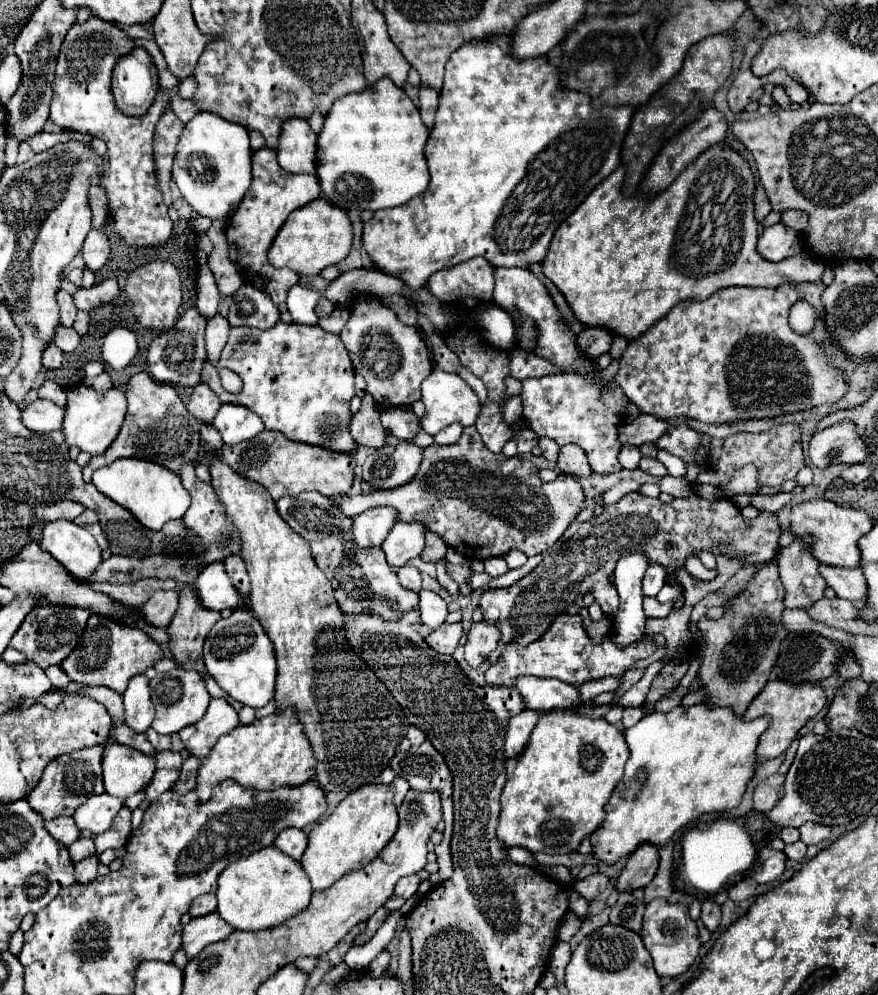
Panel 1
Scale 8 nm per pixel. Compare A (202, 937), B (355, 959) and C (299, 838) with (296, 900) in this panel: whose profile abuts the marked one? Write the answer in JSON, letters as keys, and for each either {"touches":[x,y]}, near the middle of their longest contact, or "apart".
{"A":{"touches":[224,920]},"B":"apart","C":{"touches":[285,853]}}

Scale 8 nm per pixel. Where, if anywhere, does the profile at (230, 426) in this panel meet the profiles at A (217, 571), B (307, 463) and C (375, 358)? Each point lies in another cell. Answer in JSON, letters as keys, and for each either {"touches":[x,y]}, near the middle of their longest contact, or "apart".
{"A":"apart","B":{"touches":[245,439]},"C":"apart"}

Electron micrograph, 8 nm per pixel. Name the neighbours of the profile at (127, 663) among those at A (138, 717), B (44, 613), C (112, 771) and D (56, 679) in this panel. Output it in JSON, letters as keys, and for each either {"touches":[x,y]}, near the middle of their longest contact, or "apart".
{"A":{"touches":[129,679]},"B":{"touches":[78,640]},"C":"apart","D":{"touches":[64,672]}}

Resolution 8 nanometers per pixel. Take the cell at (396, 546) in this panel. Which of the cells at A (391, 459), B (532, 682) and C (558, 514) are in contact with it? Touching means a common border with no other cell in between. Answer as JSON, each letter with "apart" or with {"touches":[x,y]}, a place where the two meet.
{"A":"apart","B":"apart","C":{"touches":[414,522]}}

